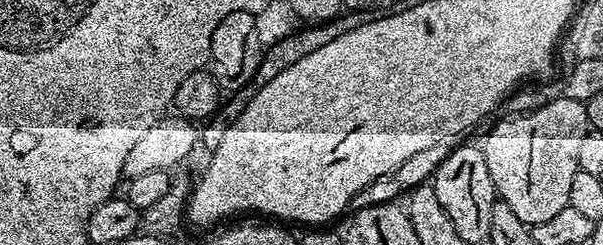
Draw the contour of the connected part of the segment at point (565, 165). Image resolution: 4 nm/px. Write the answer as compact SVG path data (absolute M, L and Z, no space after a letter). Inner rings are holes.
M558 95L555 101L523 117L500 122L487 135L481 150L488 163L488 175L492 175L497 196L512 207L512 212L525 225L545 223L570 204L572 175L579 169L580 139L587 132L586 105Z

